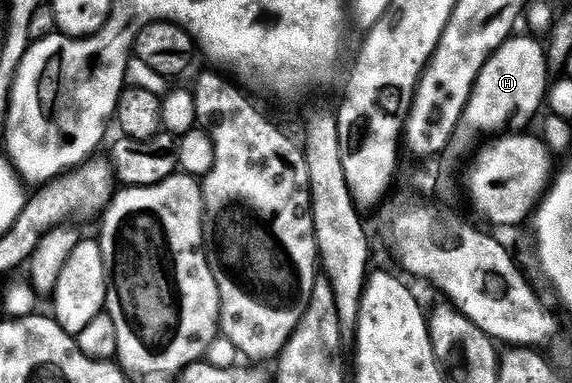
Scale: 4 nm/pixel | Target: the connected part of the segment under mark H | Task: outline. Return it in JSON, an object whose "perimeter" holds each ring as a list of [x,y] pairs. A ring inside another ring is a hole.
{"perimeter":[[[514,34],[483,65],[467,101],[465,127],[469,126],[473,131],[493,131],[489,133],[501,133],[508,128],[510,132],[521,133],[528,128],[525,126],[529,122],[530,126],[542,114],[551,82],[548,53],[542,40],[540,43],[532,39],[537,37],[529,35]],[[508,123],[509,127],[505,127]]]}

